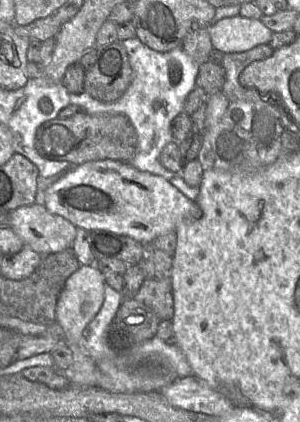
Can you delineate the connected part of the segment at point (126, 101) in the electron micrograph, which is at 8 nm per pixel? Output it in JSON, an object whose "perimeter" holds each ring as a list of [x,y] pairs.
{"perimeter":[[[137,36],[121,41],[127,51],[133,69],[132,82],[121,99],[113,103],[101,102],[83,91],[70,93],[70,104],[80,106],[85,113],[116,113],[126,111],[133,119],[138,136],[138,148],[134,157],[128,162],[138,170],[162,176],[166,180],[176,173],[166,169],[159,160],[163,148],[174,141],[171,123],[183,112],[188,94],[196,88],[196,79],[200,65],[188,55],[183,47],[168,52],[159,52],[145,45]]]}

